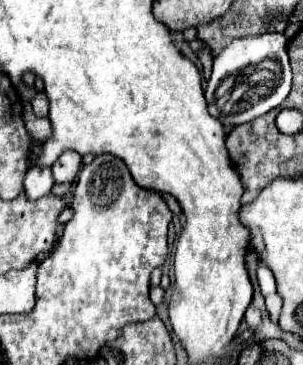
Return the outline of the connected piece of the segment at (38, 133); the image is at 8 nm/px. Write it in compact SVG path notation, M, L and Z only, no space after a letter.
M24 101L24 119L26 119L26 129L30 131L30 135L36 139L36 141L48 141L50 139L50 133L52 133L52 125L48 119L40 119L32 113L32 107L28 101Z

